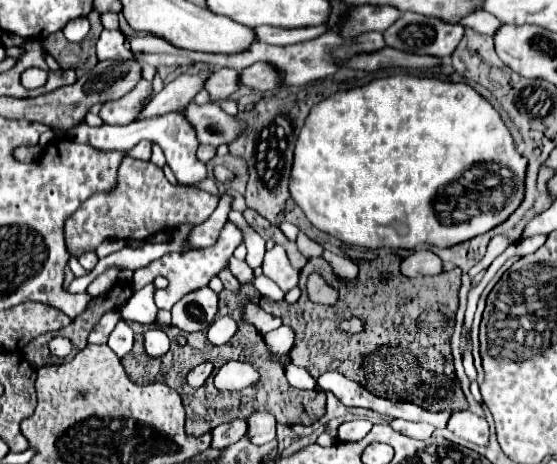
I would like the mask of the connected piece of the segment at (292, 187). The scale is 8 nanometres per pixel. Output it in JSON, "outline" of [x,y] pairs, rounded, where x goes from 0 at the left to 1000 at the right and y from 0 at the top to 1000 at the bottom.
{"outline":[[[706,162],[706,166],[673,170],[652,188],[605,196],[583,209],[580,218],[573,218],[569,226],[562,226],[562,235],[555,239],[548,256],[548,274],[540,274],[540,287],[530,308],[526,360],[522,360],[522,381],[519,381],[519,416],[526,420],[526,433],[548,455],[548,468],[569,494],[598,506],[601,515],[623,528],[659,532],[659,537],[680,537],[680,532],[741,537],[752,524],[806,532],[817,524],[831,524],[853,506],[874,502],[878,494],[907,476],[932,446],[939,429],[943,360],[946,360],[946,343],[925,325],[921,295],[914,291],[896,244],[849,188],[835,179],[788,175],[781,166]]]}

